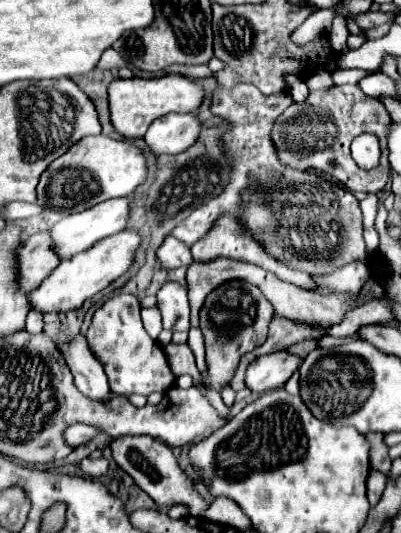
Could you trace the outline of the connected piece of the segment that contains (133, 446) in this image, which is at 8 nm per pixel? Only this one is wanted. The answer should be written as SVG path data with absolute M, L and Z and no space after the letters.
M128 435L128 437L122 437L122 439L116 439L112 441L112 455L114 455L114 461L136 481L136 485L146 491L154 501L156 505L176 505L176 503L184 503L190 511L190 515L194 517L200 517L208 507L210 503L204 501L204 497L196 491L196 481L192 477L188 477L180 467L178 467L178 461L172 453L172 447L168 447L164 441L160 439L154 439L154 437L148 437L148 435Z

